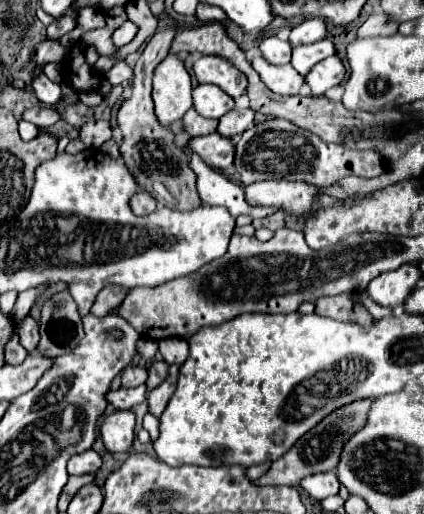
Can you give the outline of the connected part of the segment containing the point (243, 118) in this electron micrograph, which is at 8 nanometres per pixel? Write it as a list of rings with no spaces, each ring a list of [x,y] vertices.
[[[233,108],[233,110],[229,110],[229,114],[219,118],[217,132],[221,136],[231,138],[231,136],[237,136],[237,134],[245,132],[249,126],[253,126],[253,110],[251,108],[245,108],[245,110]]]

